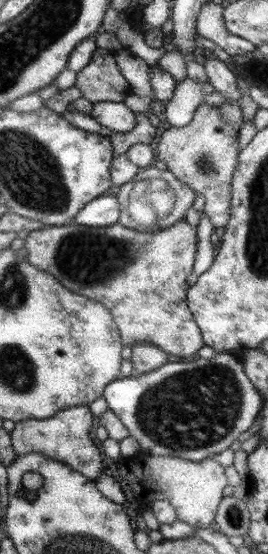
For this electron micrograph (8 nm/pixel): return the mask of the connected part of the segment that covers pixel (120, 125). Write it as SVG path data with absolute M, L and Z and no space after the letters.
M101 101L93 103L89 116L112 133L127 133L135 128L135 114L123 102Z

